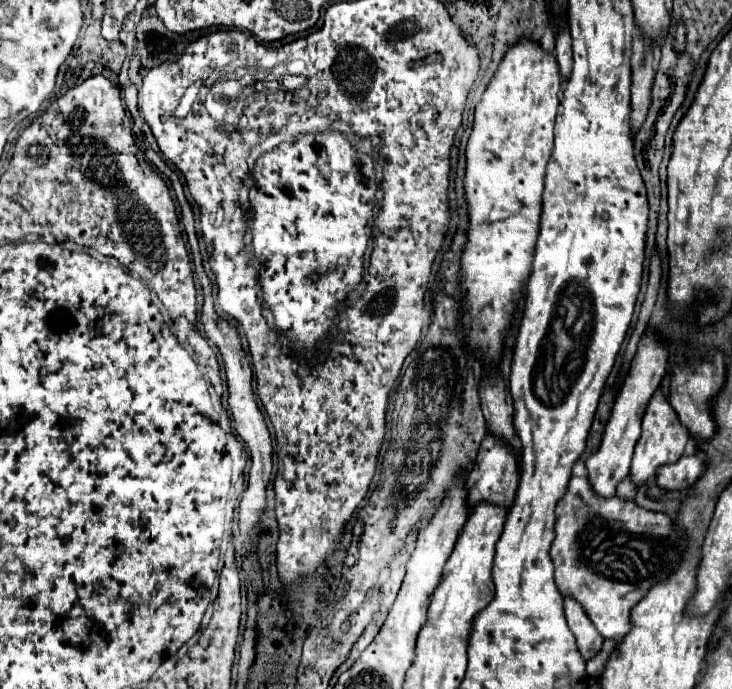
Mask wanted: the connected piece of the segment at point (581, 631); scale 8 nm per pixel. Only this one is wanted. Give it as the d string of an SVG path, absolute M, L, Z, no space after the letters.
M566 599L564 601L564 611L566 611L568 627L576 637L576 645L578 645L578 651L580 651L582 659L588 661L592 657L596 657L602 651L604 639L600 637L600 633L592 625L592 621L588 621L588 617L584 615L584 609L580 605L576 605L574 599Z

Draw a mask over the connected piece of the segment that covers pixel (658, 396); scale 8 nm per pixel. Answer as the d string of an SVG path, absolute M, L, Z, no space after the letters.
M658 389L652 395L652 399L648 403L648 409L644 413L644 419L642 419L642 435L636 443L634 457L632 457L632 469L630 469L632 483L636 487L646 485L646 481L656 475L658 467L662 467L666 463L676 463L682 457L684 447L686 447L688 441L690 441L688 429L684 429L684 425L680 425L680 419L676 417L676 411L672 409L668 397L662 393L662 389Z

